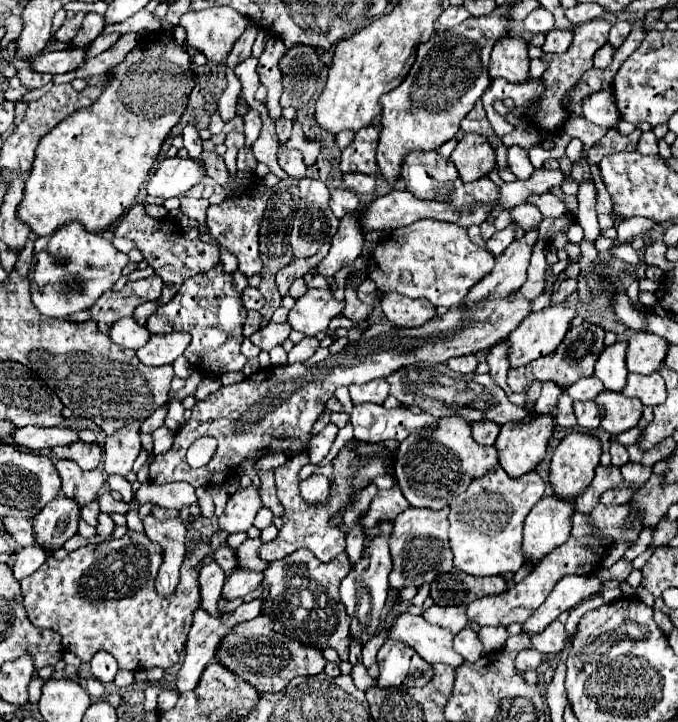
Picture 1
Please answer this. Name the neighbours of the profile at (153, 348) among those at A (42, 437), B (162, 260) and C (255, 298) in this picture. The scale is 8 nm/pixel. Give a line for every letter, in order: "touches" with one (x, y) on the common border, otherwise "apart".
A: apart
B: apart
C: apart

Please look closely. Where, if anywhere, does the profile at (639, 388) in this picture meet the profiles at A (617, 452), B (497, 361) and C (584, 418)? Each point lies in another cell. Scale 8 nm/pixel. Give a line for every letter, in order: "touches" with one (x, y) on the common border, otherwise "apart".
A: apart
B: apart
C: apart

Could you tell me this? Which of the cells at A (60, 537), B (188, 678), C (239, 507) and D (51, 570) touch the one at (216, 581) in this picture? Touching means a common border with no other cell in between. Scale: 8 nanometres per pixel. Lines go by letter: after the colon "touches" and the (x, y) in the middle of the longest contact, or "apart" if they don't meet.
A: apart
B: touches (209, 614)
C: apart
D: touches (198, 589)

